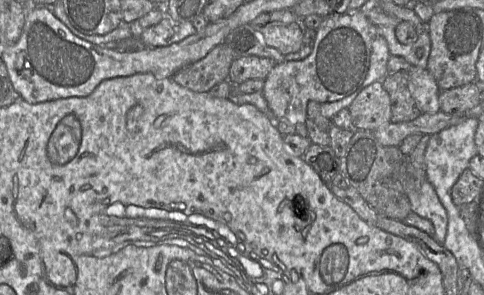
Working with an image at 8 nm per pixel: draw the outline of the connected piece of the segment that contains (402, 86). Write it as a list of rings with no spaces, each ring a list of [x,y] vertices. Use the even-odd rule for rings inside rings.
[[[407,71],[388,74],[382,81],[391,100],[391,122],[409,122],[418,118],[422,112],[418,108],[408,88]]]

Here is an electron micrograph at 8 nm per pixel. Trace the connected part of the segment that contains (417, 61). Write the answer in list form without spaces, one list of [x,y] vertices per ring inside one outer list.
[[[377,26],[377,31],[388,45],[391,55],[399,56],[408,61],[411,65],[427,68],[431,51],[431,40],[427,30],[418,34],[413,44],[402,44],[395,35],[395,29],[389,26]]]

